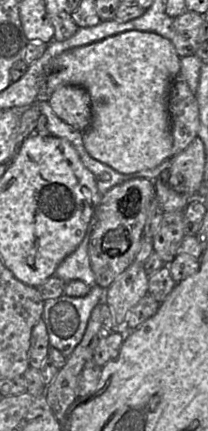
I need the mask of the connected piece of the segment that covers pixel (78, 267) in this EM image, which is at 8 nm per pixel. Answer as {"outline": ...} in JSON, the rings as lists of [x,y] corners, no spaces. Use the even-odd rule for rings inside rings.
{"outline":[[[94,214],[88,224],[84,239],[81,241],[76,250],[60,263],[54,276],[57,276],[64,282],[80,280],[85,282],[89,287],[96,285],[96,279],[90,266],[88,253],[89,239],[95,223],[96,216]]]}

